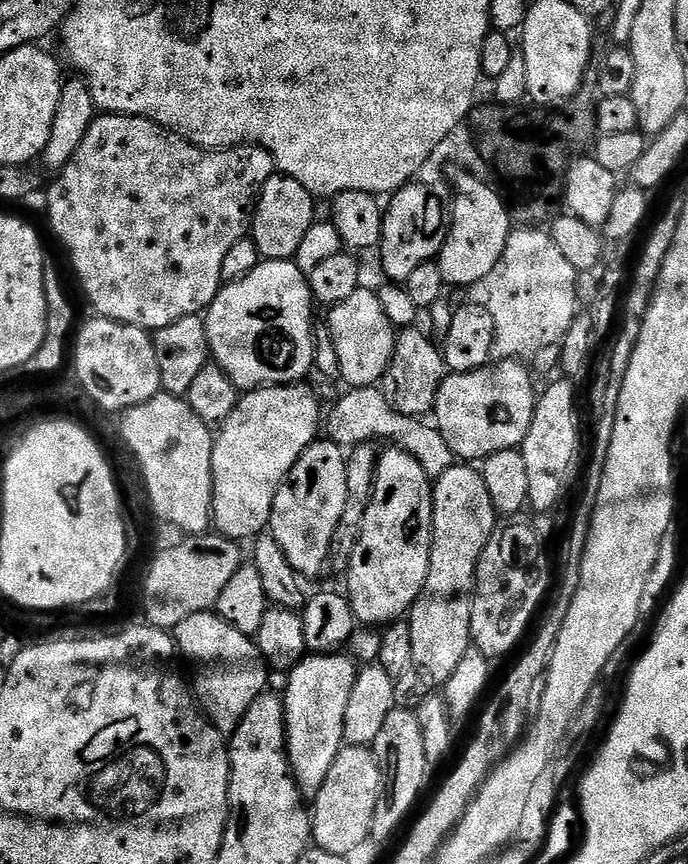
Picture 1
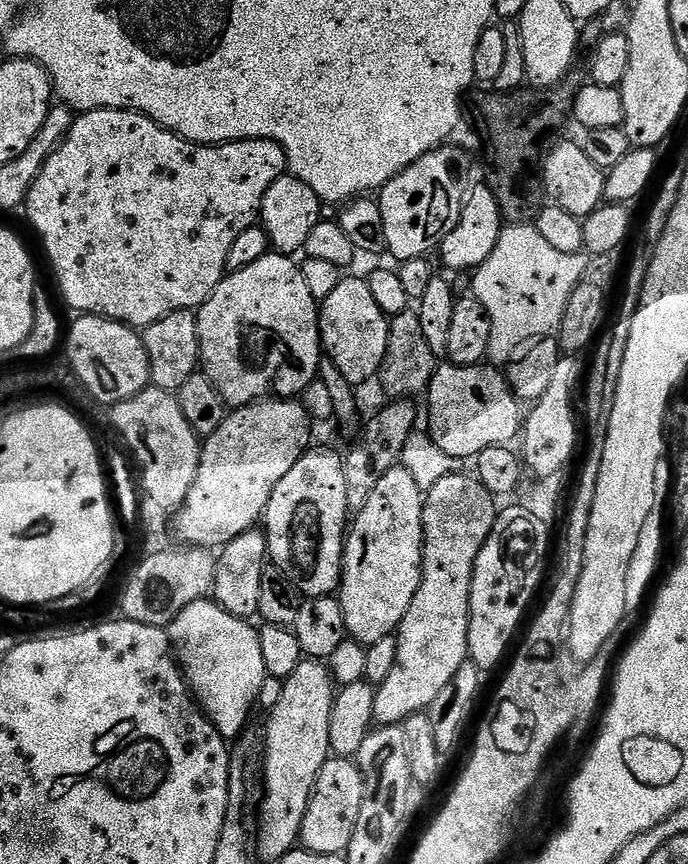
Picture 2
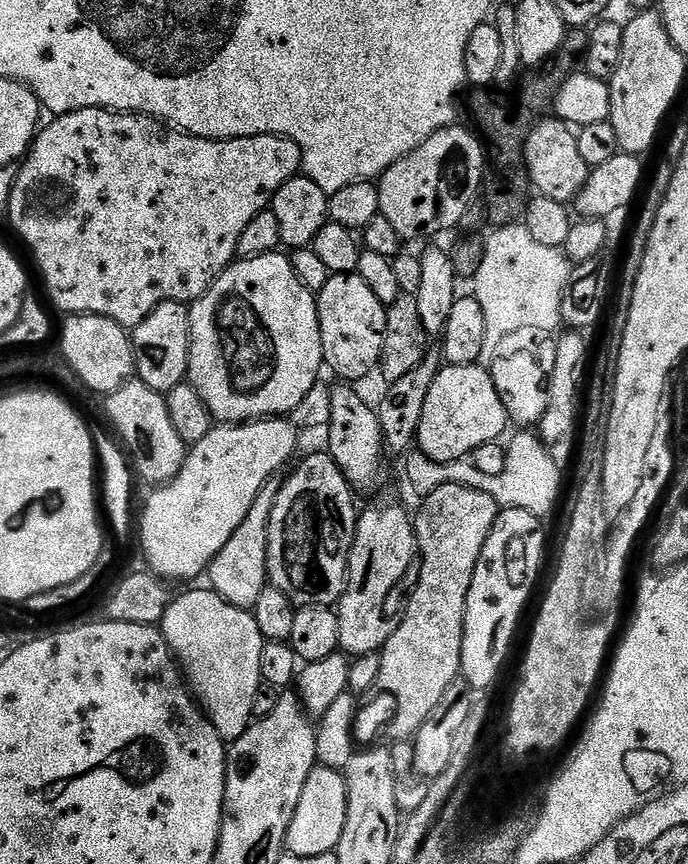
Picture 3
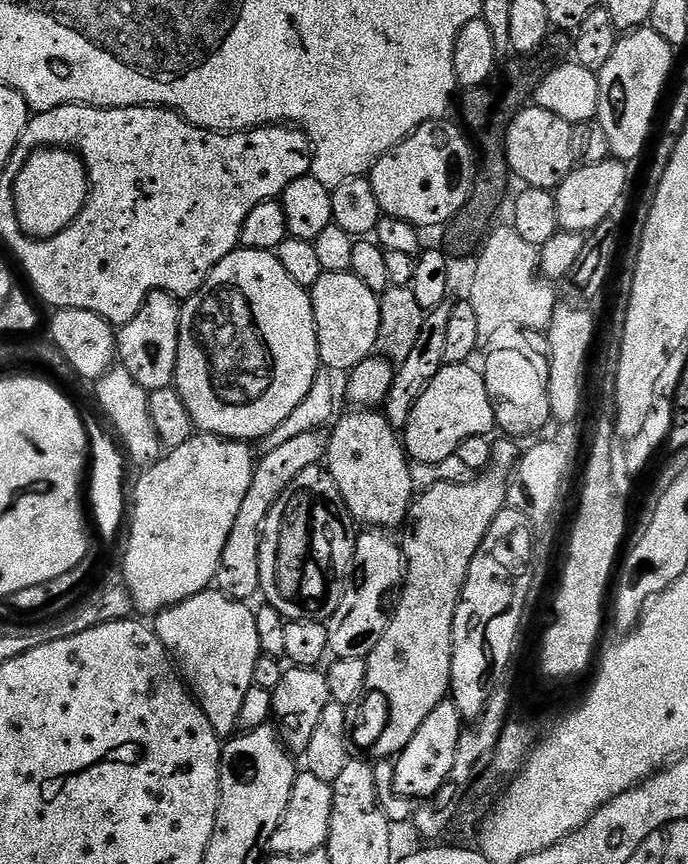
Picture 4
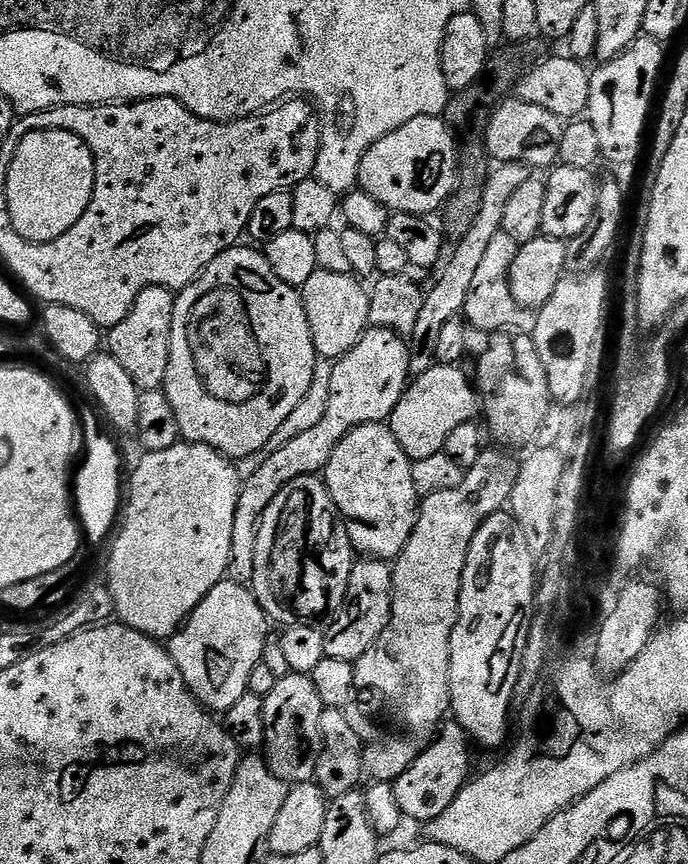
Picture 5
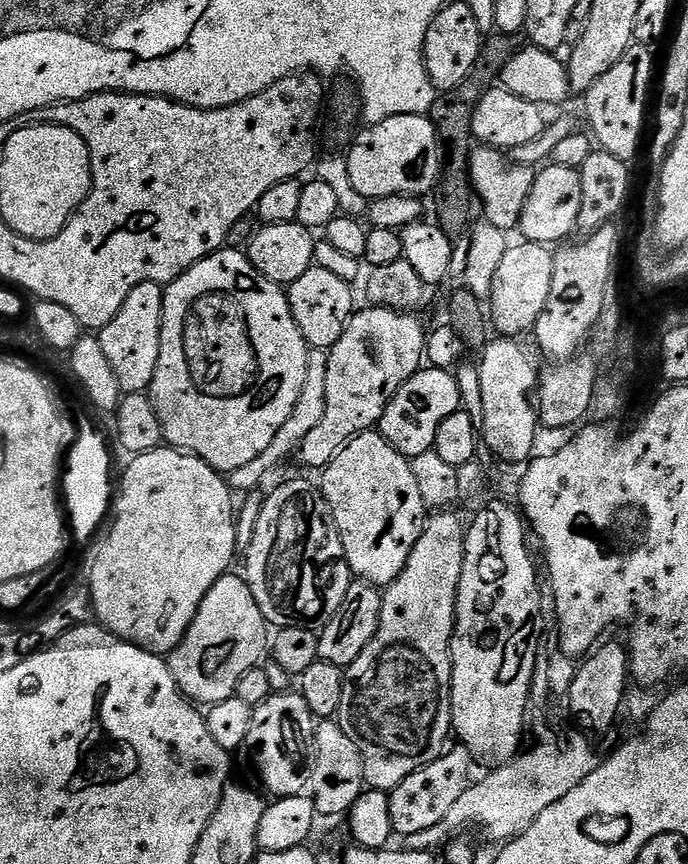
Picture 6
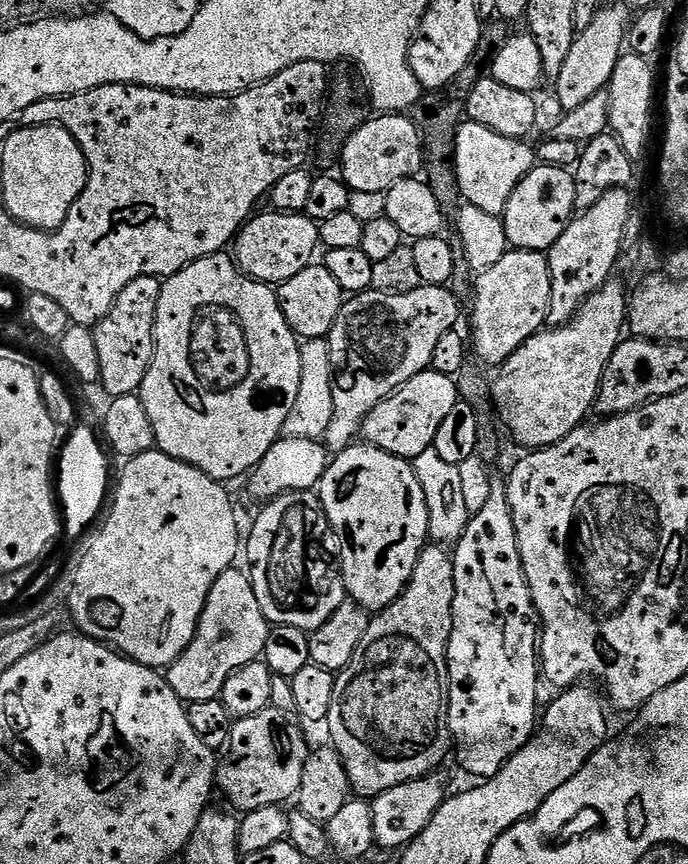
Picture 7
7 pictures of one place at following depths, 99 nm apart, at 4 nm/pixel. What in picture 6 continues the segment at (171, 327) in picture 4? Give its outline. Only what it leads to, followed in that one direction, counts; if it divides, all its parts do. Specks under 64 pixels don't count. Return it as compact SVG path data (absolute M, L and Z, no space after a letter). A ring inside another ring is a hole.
M142 282L142 286L134 286L134 290L130 290L130 298L126 298L126 302L122 302L122 310L114 314L114 322L99 329L102 351L118 378L121 393L147 393L151 389L154 370L158 370L163 313L164 288L154 282Z

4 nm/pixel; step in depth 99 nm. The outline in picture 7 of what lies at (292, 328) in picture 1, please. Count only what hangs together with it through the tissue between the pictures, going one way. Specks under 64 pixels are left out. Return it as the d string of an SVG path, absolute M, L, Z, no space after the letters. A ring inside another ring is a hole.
M215 252L213 256L198 258L161 283L160 297L156 307L154 335L156 338L154 358L150 362L150 370L146 370L146 378L142 382L138 395L142 406L146 406L146 415L150 418L150 426L154 426L156 448L170 458L178 458L182 462L202 470L202 474L221 482L226 482L230 478L248 476L256 465L262 462L266 450L270 450L270 446L274 446L277 440L281 439L286 418L298 398L298 382L302 378L301 341L296 333L290 330L290 326L282 314L282 306L276 297L276 288L244 275L236 267L235 259L224 252Z

